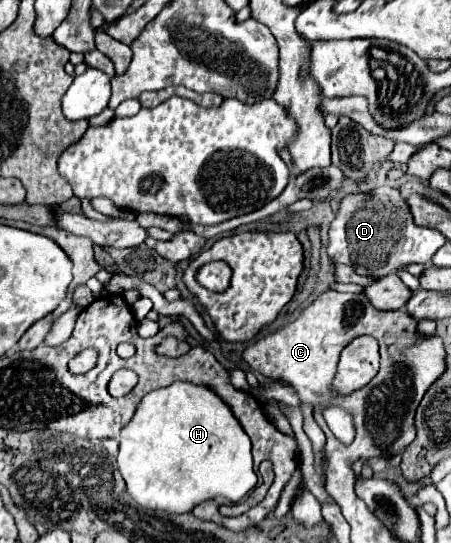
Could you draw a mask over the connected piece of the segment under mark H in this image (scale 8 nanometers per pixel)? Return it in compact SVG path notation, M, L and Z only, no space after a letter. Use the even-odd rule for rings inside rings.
M174 382L166 388L150 392L136 406L132 420L120 432L118 468L126 480L128 494L140 506L184 514L192 512L196 504L216 496L228 498L230 502L240 502L256 486L250 448L248 434L232 414L230 406L224 406L224 402L218 398L218 394L214 394L208 386Z

